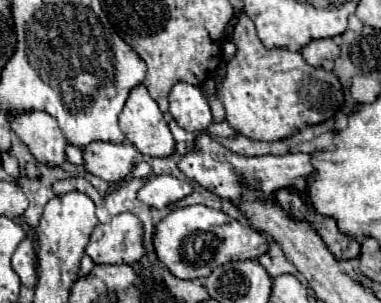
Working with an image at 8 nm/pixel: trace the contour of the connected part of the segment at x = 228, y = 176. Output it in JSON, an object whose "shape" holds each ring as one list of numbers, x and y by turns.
{"shape":[[201,133,195,139,195,149,187,151,179,159,177,167,187,179,199,183,201,187,205,187,207,191,219,195,221,199,233,201,235,205,243,197,245,189,259,191,261,193,259,199,271,199,271,195,277,189,285,189,285,187,301,193,305,189,305,185,307,185,307,175,313,171,313,167,309,163,309,155,305,155,305,153,243,157,243,155,235,155,233,151,227,151,223,145,219,145,217,141,213,141,205,133]]}

